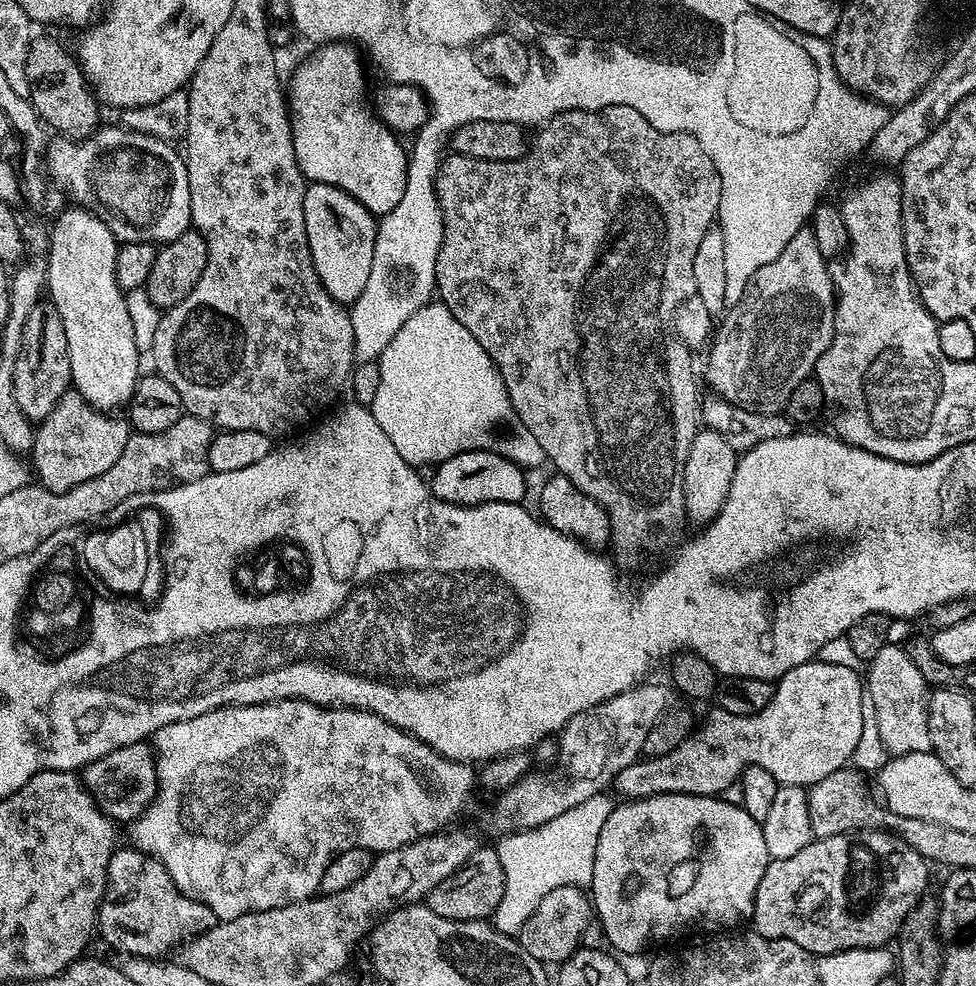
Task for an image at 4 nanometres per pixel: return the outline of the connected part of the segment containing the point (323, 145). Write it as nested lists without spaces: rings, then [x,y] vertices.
[[[325,42],[319,45],[315,51],[316,53],[313,56],[306,57],[297,66],[296,73],[292,76],[292,81],[289,84],[287,81],[286,84],[286,103],[290,109],[292,137],[294,138],[294,158],[298,158],[298,166],[302,170],[305,181],[314,184],[338,186],[342,190],[346,190],[346,194],[350,194],[358,202],[362,202],[362,206],[366,206],[366,210],[370,210],[373,216],[377,218],[382,217],[390,210],[394,210],[394,206],[398,206],[398,202],[402,202],[402,194],[406,194],[409,153],[406,151],[405,145],[404,148],[400,145],[401,137],[384,125],[379,116],[375,115],[370,107],[370,92],[368,96],[368,84],[364,81],[364,68],[360,65],[361,53],[348,42]]]

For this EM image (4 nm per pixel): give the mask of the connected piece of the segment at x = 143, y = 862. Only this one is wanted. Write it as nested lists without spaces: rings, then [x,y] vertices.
[[[135,846],[128,848],[117,847],[108,863],[108,886],[104,889],[104,901],[100,905],[98,917],[98,932],[112,948],[117,948],[120,954],[129,956],[150,956],[164,958],[169,955],[171,948],[179,949],[194,936],[201,936],[207,928],[218,923],[214,910],[208,904],[198,902],[189,896],[183,896],[174,886],[174,878],[154,857],[147,856]]]

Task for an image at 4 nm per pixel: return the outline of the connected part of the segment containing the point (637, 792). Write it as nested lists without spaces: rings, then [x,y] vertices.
[[[819,658],[807,660],[802,666],[794,666],[786,675],[775,681],[774,698],[766,702],[758,714],[739,716],[730,714],[720,707],[713,707],[713,712],[704,720],[704,725],[697,727],[686,742],[674,746],[670,754],[641,758],[635,764],[626,766],[617,774],[614,781],[615,795],[624,800],[641,800],[658,794],[694,794],[695,796],[720,796],[728,787],[739,781],[741,772],[752,764],[770,770],[774,778],[782,784],[793,784],[802,789],[830,778],[839,768],[845,767],[848,760],[857,755],[864,725],[865,689],[862,676],[850,666],[834,666],[822,662]]]

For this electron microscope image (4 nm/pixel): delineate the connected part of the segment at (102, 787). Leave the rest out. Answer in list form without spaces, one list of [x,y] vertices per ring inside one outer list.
[[[141,742],[110,750],[102,758],[90,762],[82,770],[84,789],[92,795],[94,802],[114,822],[136,820],[152,805],[158,791],[156,758],[151,743]]]

